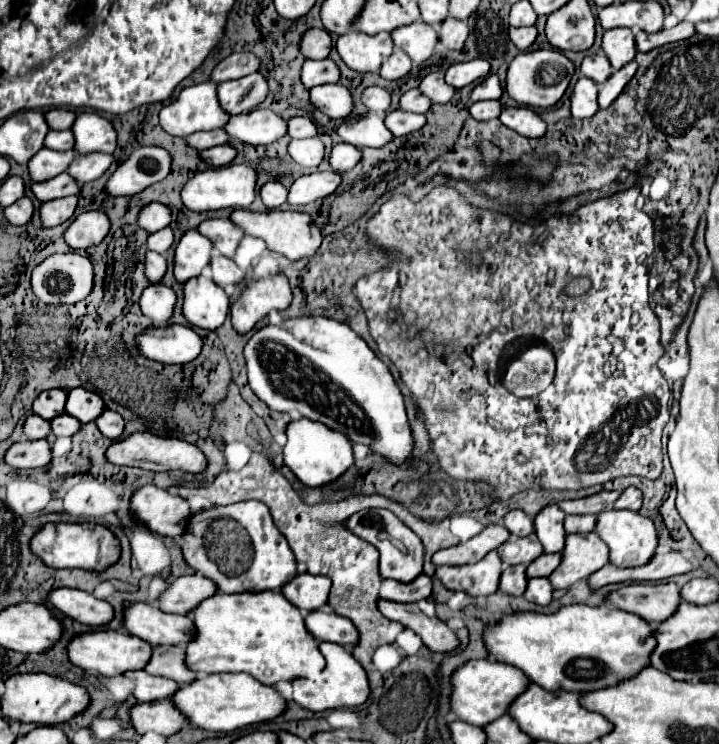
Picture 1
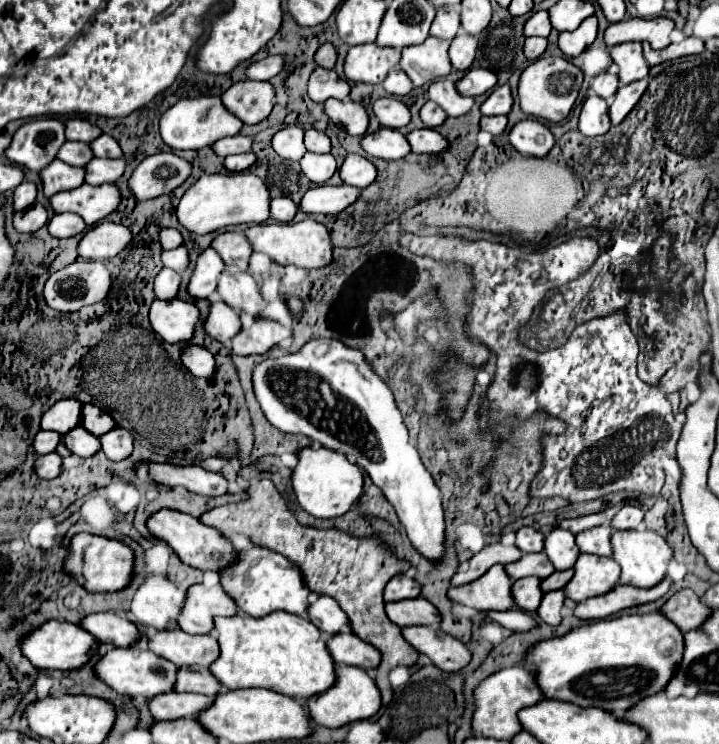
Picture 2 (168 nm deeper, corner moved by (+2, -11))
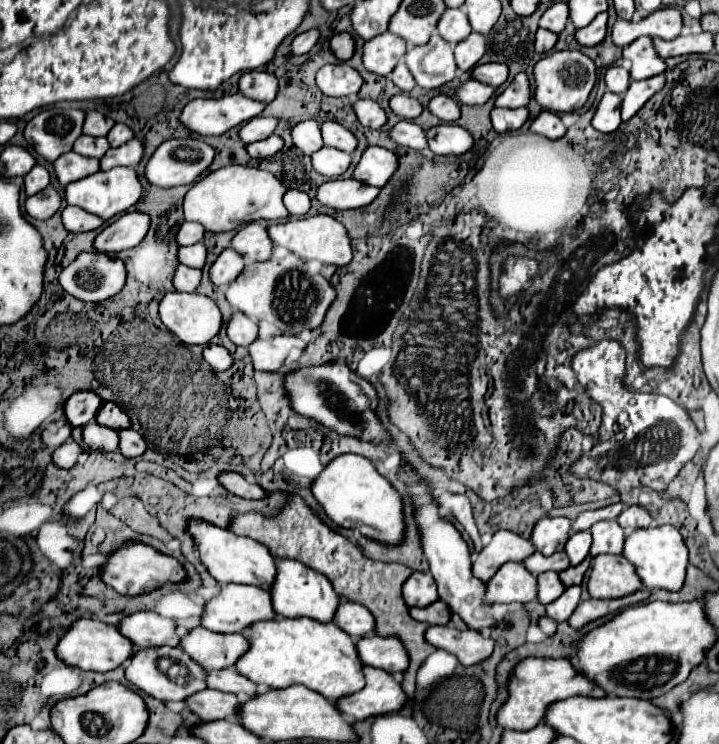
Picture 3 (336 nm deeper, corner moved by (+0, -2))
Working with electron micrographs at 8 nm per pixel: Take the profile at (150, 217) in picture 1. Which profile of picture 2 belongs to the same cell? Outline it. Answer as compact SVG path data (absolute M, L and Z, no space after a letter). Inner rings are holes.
M164 229L160 231L160 243L162 243L162 249L176 249L182 245L182 233L178 229Z

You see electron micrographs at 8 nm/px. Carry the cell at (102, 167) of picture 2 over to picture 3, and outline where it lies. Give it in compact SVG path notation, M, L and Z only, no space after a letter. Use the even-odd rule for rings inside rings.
M132 138L130 142L110 148L102 158L100 158L100 170L110 170L116 166L136 166L144 154L144 146L140 140Z

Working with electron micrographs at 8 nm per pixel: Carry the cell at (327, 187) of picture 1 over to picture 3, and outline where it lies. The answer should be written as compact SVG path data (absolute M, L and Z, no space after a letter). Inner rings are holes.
M336 178L318 186L316 200L336 210L350 210L350 208L368 206L378 196L378 192L380 192L378 188L362 184L354 178L348 178L348 180Z

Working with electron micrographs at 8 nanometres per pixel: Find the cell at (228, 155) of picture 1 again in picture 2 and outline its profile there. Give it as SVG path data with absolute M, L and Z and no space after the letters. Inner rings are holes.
M240 153L240 155L228 155L224 159L224 165L228 171L246 171L256 161L254 153Z

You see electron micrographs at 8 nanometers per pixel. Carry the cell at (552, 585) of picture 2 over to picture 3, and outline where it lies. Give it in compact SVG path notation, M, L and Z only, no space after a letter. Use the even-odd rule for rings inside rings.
M586 558L586 560L584 560L584 562L580 562L578 566L570 566L570 568L562 570L558 576L560 576L560 580L564 582L564 586L580 584L580 582L582 582L582 576L584 576L584 572L588 570L588 566L590 566L590 558Z

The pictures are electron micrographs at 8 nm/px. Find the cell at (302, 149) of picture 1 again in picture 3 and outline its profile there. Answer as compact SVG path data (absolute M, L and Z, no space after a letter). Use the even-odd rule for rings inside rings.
M324 146L312 154L312 168L326 178L338 178L348 170L350 160L350 154Z

